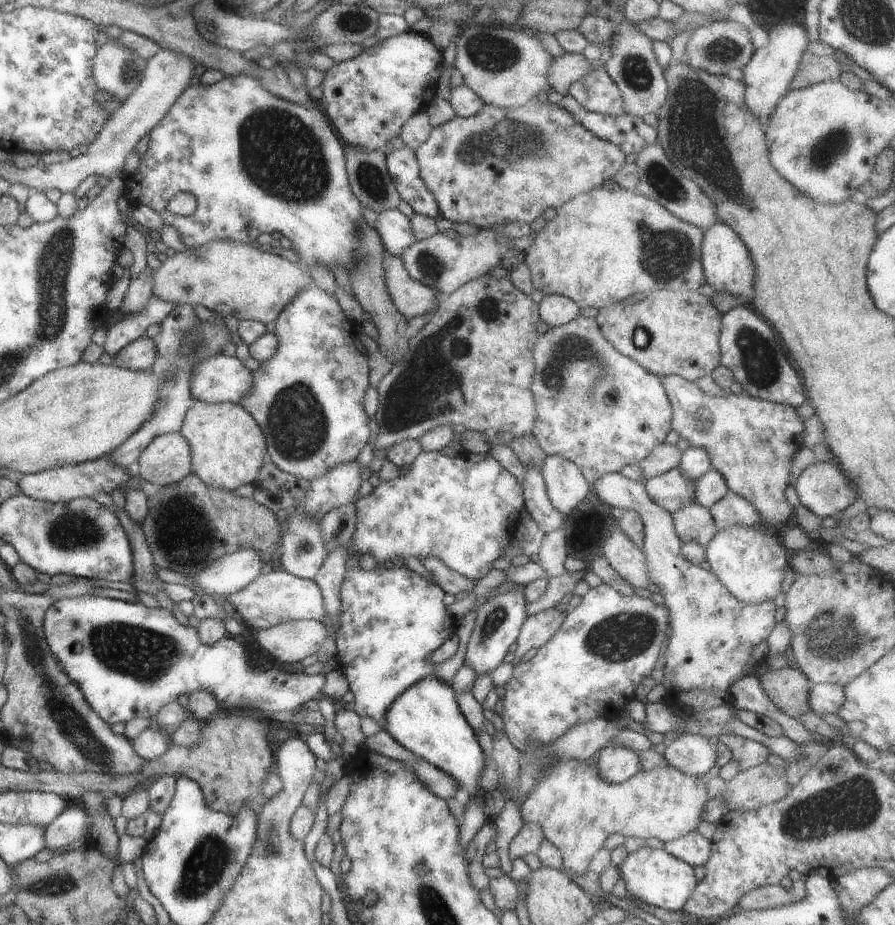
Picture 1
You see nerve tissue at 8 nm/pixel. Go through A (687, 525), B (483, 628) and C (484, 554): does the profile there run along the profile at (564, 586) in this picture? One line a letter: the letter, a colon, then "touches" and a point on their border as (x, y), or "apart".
A: apart
B: touches (524, 609)
C: apart

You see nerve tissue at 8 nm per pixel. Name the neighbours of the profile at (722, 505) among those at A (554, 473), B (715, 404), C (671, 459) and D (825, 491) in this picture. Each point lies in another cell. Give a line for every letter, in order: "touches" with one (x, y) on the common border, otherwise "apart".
A: apart
B: touches (748, 503)
C: apart
D: apart

